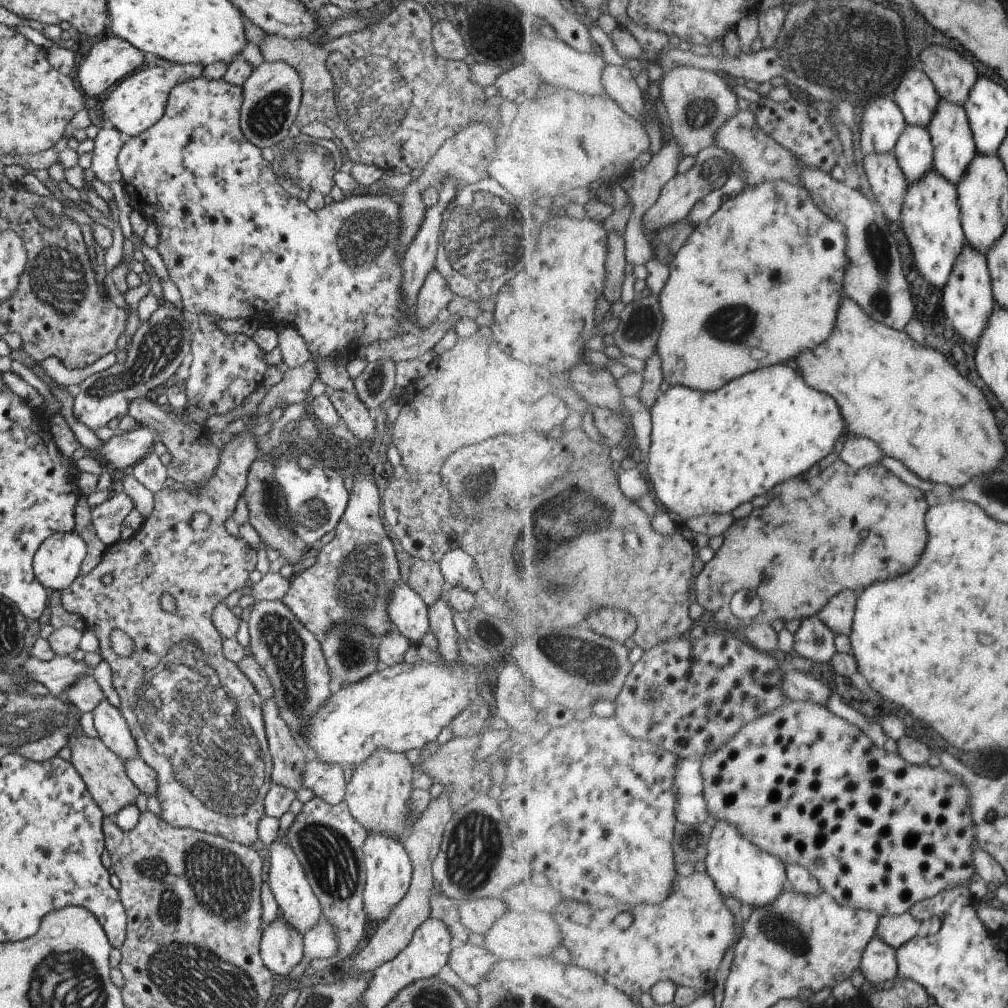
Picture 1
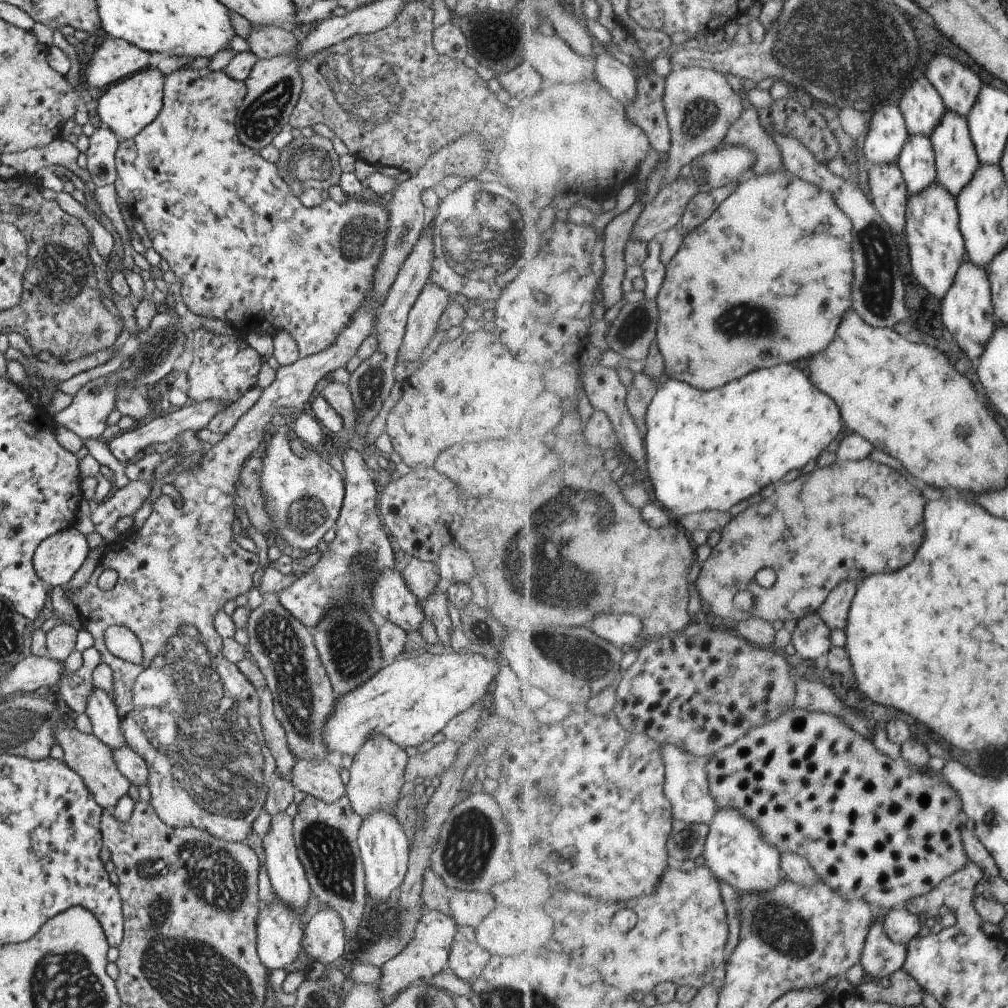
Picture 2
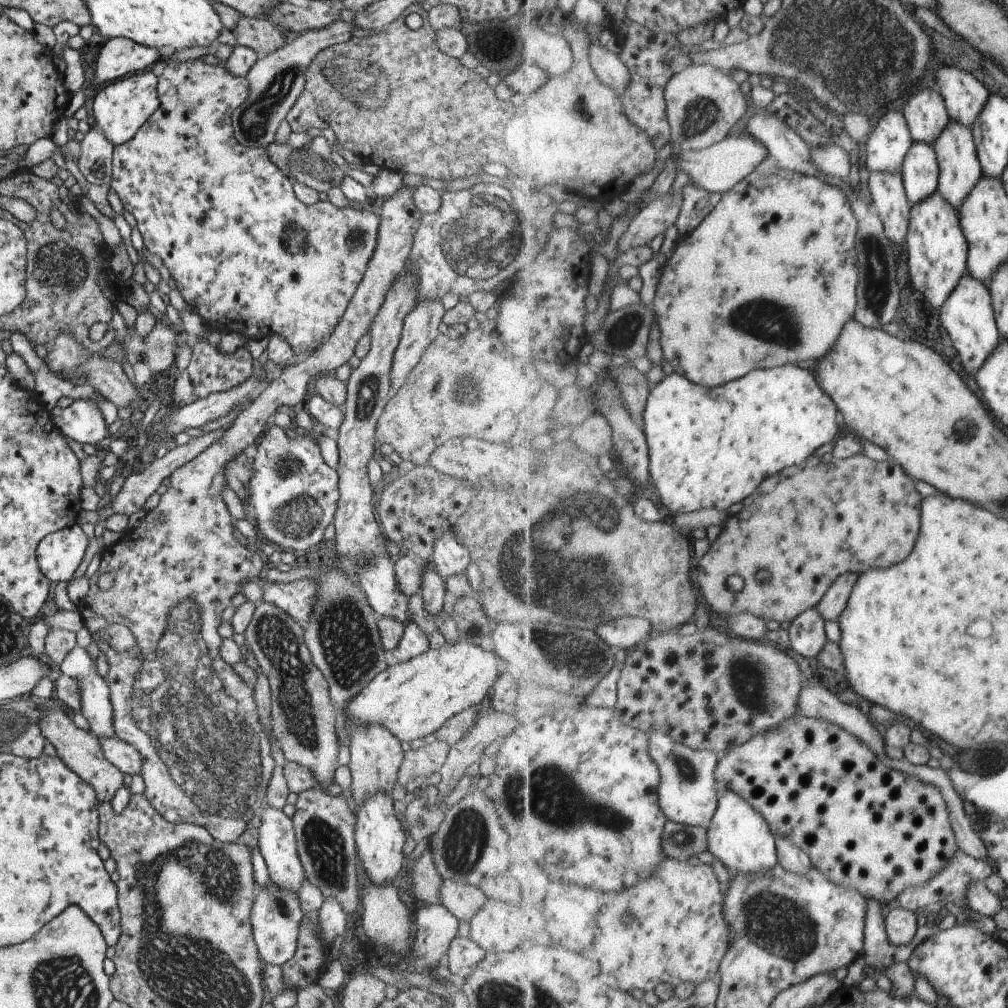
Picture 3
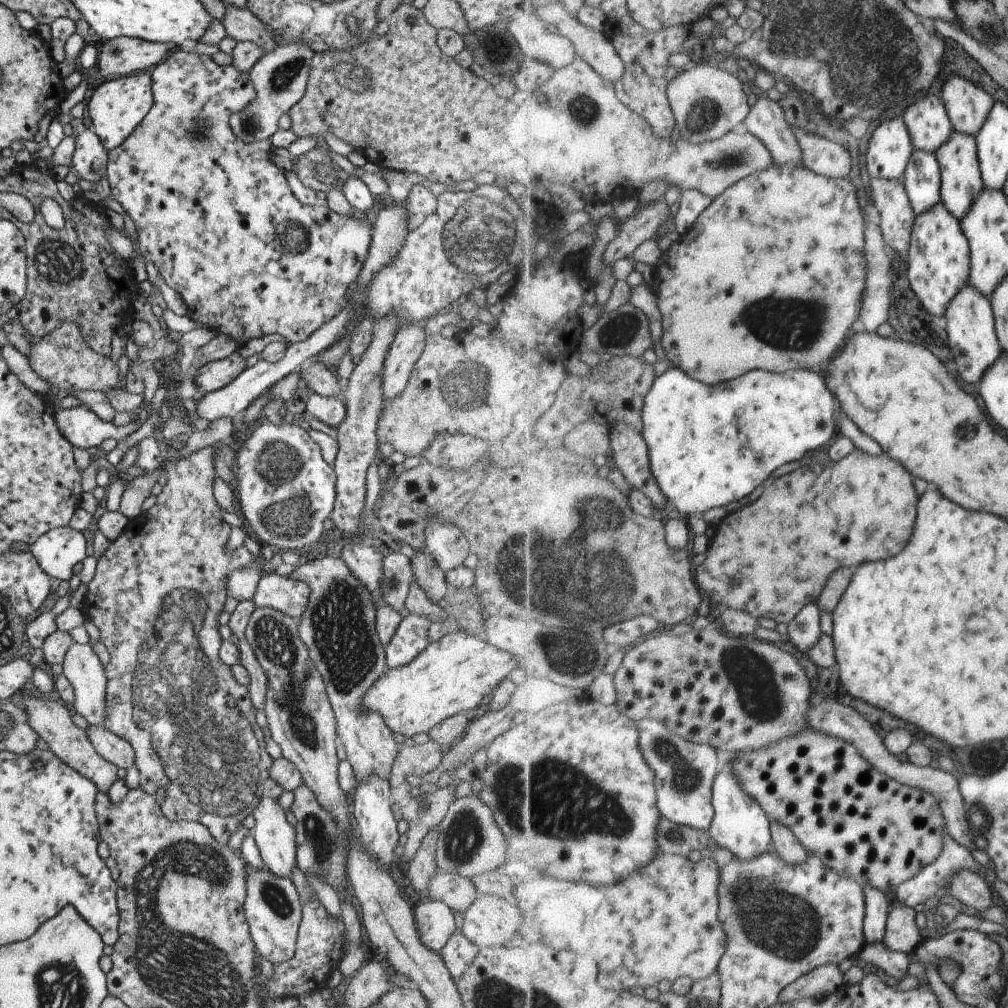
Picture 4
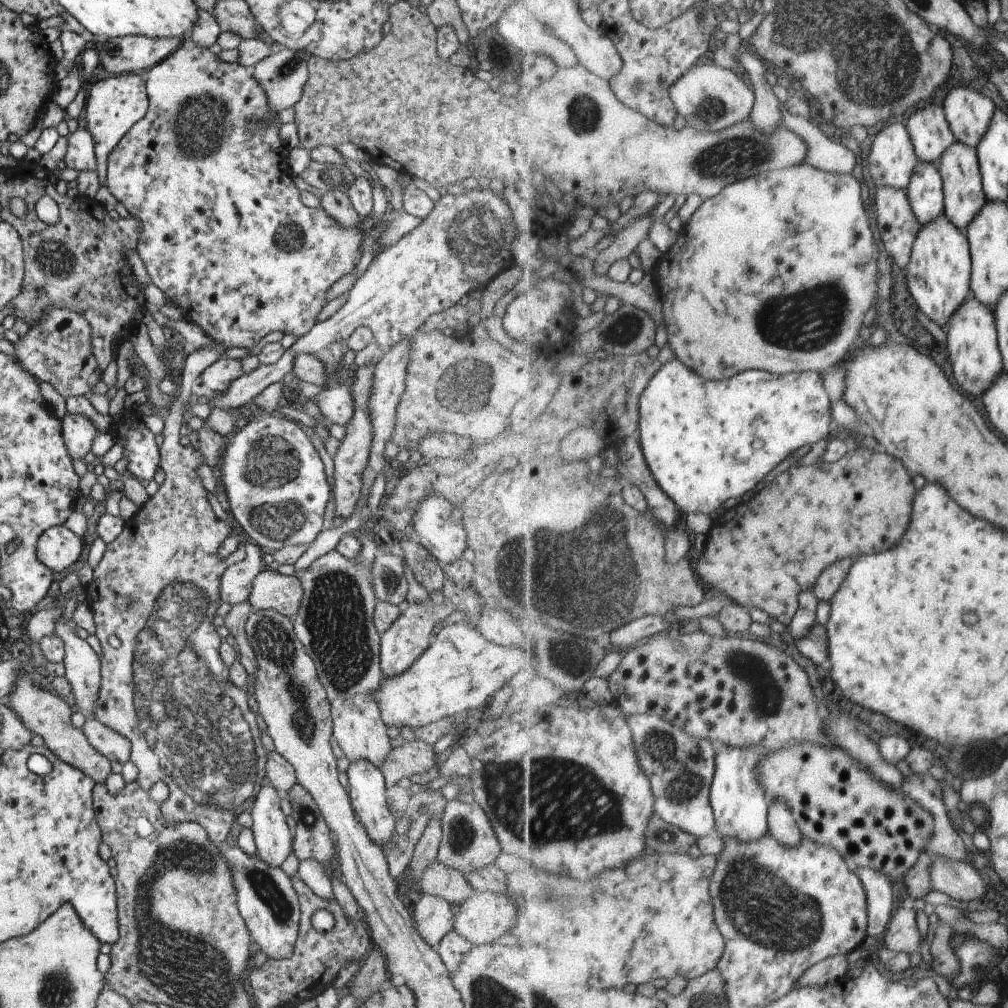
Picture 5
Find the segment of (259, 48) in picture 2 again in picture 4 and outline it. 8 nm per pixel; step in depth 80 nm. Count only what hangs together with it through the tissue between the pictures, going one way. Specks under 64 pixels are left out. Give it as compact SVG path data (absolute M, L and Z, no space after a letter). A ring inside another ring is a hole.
M226 5L226 13L221 22L227 37L235 42L252 42L265 53L280 43L273 36L273 30L271 32L271 28L266 27L249 9Z

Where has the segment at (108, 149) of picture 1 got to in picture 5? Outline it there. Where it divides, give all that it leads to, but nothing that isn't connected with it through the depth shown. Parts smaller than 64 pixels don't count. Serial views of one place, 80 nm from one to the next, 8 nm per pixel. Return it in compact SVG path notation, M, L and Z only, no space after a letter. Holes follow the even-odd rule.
M76 129L67 136L67 151L63 162L73 170L96 170L93 139L87 129Z

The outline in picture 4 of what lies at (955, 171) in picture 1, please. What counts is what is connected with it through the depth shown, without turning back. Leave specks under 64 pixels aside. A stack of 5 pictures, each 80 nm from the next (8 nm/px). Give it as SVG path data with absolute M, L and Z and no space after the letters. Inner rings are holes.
M954 131L950 139L942 144L935 153L942 169L942 201L951 214L954 214L961 222L962 218L969 212L971 205L974 205L978 194L982 193L985 188L976 137Z

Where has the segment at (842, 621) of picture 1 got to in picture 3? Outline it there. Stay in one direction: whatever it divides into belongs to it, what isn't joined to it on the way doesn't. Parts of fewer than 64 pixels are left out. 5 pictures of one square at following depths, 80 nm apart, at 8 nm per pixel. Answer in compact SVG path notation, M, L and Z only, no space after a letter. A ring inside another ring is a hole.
M845 573L835 581L835 584L827 591L823 600L818 604L818 611L825 620L838 621L847 608L854 586L858 581L857 573Z

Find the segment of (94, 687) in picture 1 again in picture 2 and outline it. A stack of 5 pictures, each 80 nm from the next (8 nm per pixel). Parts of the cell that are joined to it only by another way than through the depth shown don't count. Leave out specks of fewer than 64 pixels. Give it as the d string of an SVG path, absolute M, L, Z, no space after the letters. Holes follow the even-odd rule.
M94 646L89 647L81 652L81 662L77 670L65 672L53 690L75 714L86 709L86 702L94 689L92 671L100 663L100 654Z

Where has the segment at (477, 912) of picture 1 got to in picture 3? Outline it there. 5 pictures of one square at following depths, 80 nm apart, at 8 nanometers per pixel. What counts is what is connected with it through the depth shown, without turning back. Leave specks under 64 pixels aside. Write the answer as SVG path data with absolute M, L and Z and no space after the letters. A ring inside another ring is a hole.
M442 880L440 899L441 904L458 921L469 922L483 906L485 895L478 886Z

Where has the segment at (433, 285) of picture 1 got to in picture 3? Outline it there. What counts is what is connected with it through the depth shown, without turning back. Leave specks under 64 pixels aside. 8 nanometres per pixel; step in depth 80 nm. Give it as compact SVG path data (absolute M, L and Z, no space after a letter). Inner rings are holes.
M417 301L406 314L389 369L391 391L397 390L439 333L445 310L439 301Z

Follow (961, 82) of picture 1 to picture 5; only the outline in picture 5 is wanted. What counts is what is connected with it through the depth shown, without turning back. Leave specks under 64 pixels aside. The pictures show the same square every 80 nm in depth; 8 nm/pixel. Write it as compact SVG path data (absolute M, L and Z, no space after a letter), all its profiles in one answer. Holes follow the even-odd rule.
M957 85L949 90L943 105L957 140L977 148L993 125L997 112L993 100L983 92Z

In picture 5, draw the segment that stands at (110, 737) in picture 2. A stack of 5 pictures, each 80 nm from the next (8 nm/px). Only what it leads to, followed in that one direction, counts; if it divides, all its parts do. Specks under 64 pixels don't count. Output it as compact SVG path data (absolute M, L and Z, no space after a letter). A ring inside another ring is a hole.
M61 618L56 622L53 633L64 644L64 657L57 671L67 679L73 693L74 704L77 706L79 712L83 713L86 717L94 718L94 706L100 687L100 658L89 644L87 644L87 641L73 634L74 628L75 625L72 622L65 623Z

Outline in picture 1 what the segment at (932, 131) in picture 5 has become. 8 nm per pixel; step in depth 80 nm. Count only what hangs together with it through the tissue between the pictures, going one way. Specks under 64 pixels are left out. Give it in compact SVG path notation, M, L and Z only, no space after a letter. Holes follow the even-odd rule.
M922 68L904 73L900 88L893 95L908 124L929 126L937 113L941 95L931 77Z

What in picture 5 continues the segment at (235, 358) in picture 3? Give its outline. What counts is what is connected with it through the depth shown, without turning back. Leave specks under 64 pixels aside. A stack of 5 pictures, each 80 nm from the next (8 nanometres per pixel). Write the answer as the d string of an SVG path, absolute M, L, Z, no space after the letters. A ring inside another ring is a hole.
M218 358L199 374L199 382L211 392L222 393L230 382L242 374L240 359Z

